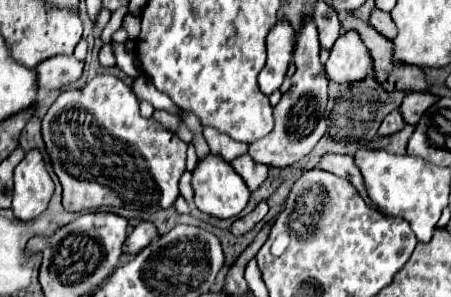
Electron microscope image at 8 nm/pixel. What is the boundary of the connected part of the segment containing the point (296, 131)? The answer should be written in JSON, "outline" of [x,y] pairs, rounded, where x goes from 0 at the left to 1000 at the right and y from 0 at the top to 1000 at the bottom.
{"outline":[[[685,67],[663,108],[654,182],[650,182],[650,215],[654,215],[654,249],[645,256],[645,296],[619,350],[605,364],[605,397],[610,424],[605,438],[570,478],[552,485],[548,519],[588,559],[610,559],[610,566],[632,566],[654,545],[663,545],[672,525],[681,525],[694,492],[707,478],[707,465],[725,438],[725,263],[721,263],[721,229],[707,209],[707,128],[703,128],[703,94],[698,74]]]}

